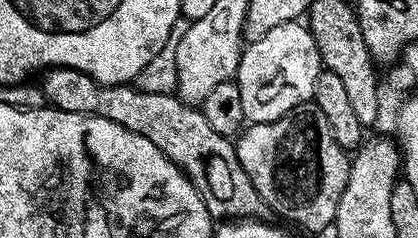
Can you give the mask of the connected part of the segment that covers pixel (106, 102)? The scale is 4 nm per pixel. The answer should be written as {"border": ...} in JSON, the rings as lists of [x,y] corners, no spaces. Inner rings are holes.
{"border":[[[54,67],[44,72],[41,87],[45,90],[45,95],[50,104],[59,111],[67,113],[83,113],[84,115],[98,115],[106,117],[107,120],[115,121],[116,124],[123,125],[131,132],[139,133],[153,145],[175,166],[188,177],[190,183],[203,196],[204,204],[207,205],[209,216],[214,221],[221,219],[233,219],[232,221],[269,221],[274,218],[272,209],[262,201],[258,195],[258,190],[251,183],[246,170],[238,159],[236,144],[226,135],[215,132],[207,122],[207,117],[203,116],[200,108],[186,104],[171,93],[151,94],[141,91],[132,84],[117,84],[107,86],[96,83],[91,76],[83,73],[79,69],[70,67]]]}

